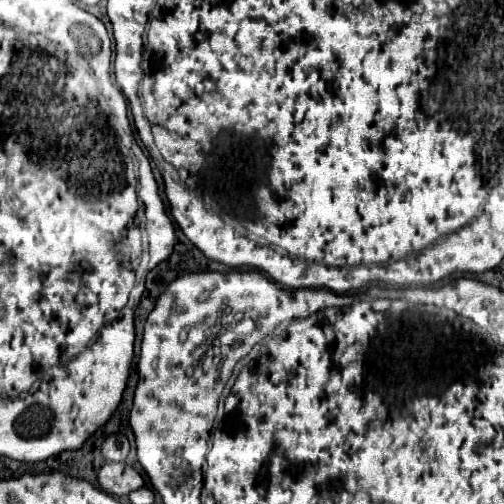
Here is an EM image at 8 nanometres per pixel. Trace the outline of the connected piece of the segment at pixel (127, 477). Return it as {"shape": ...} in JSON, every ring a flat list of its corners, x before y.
{"shape":[[117,462,103,464,97,478,101,488,113,496,127,496,143,486,143,478,135,468]]}

